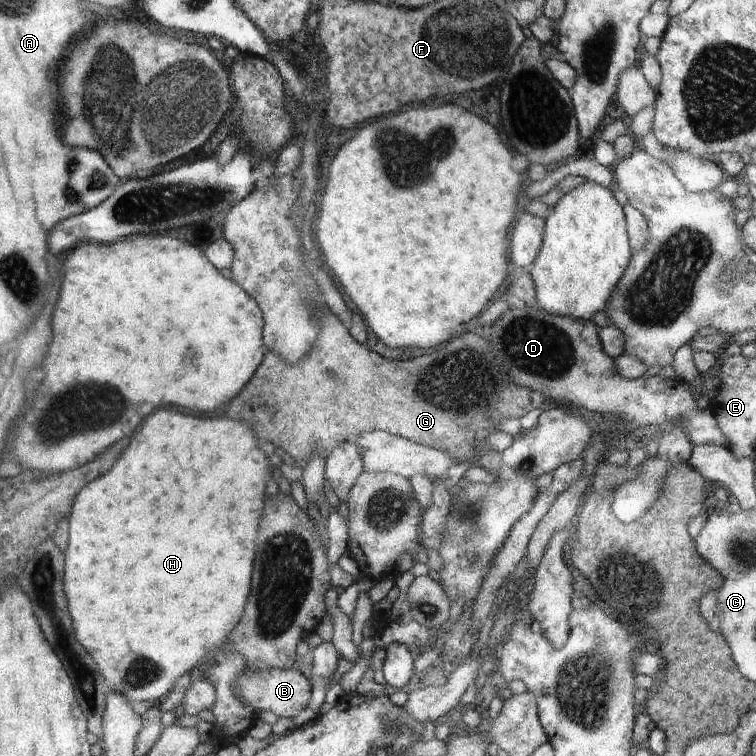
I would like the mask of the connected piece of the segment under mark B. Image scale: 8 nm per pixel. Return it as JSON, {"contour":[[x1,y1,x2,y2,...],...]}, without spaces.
{"contour":[[267,669,266,671,249,671,238,677,234,684,234,692,243,705,250,705,257,711,270,711,277,717,295,718,305,708,308,708,313,696,311,680,304,674,292,669]]}

